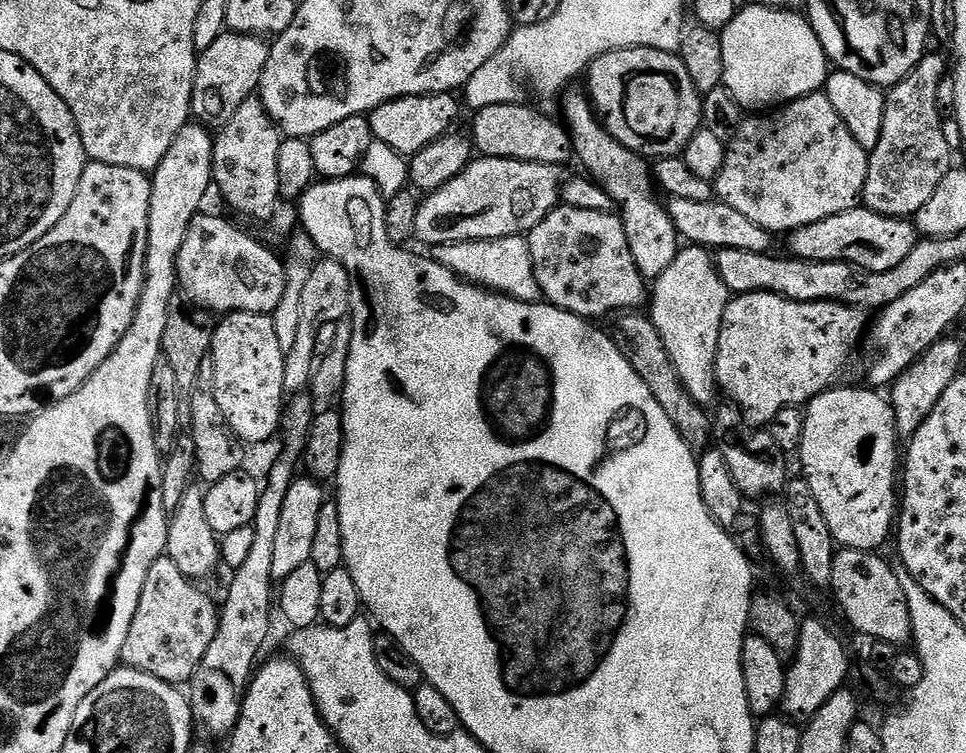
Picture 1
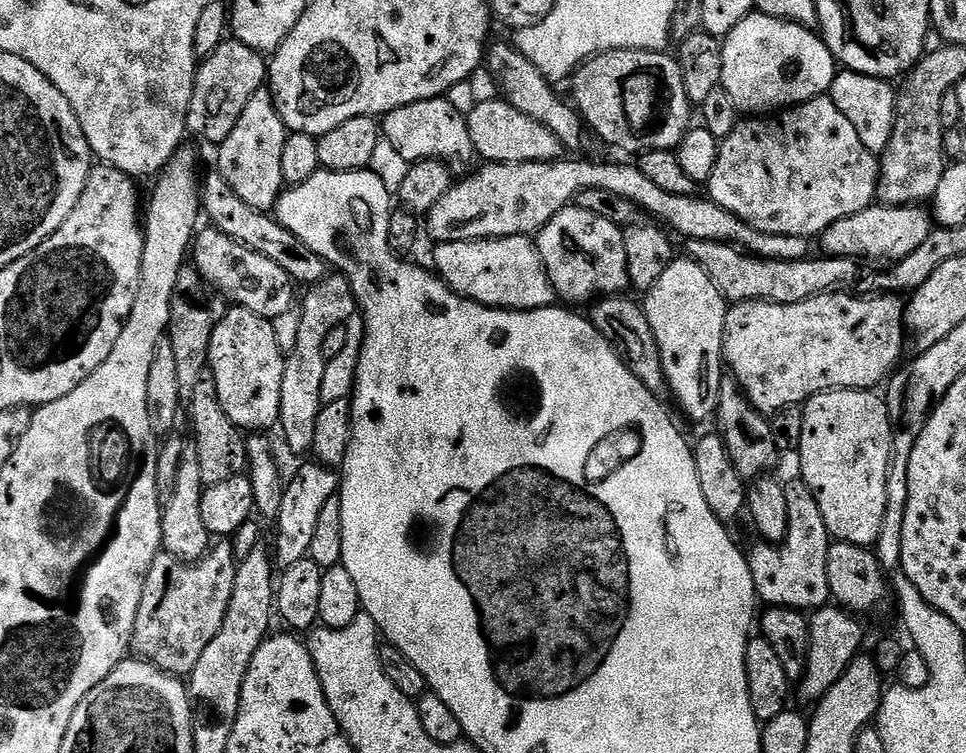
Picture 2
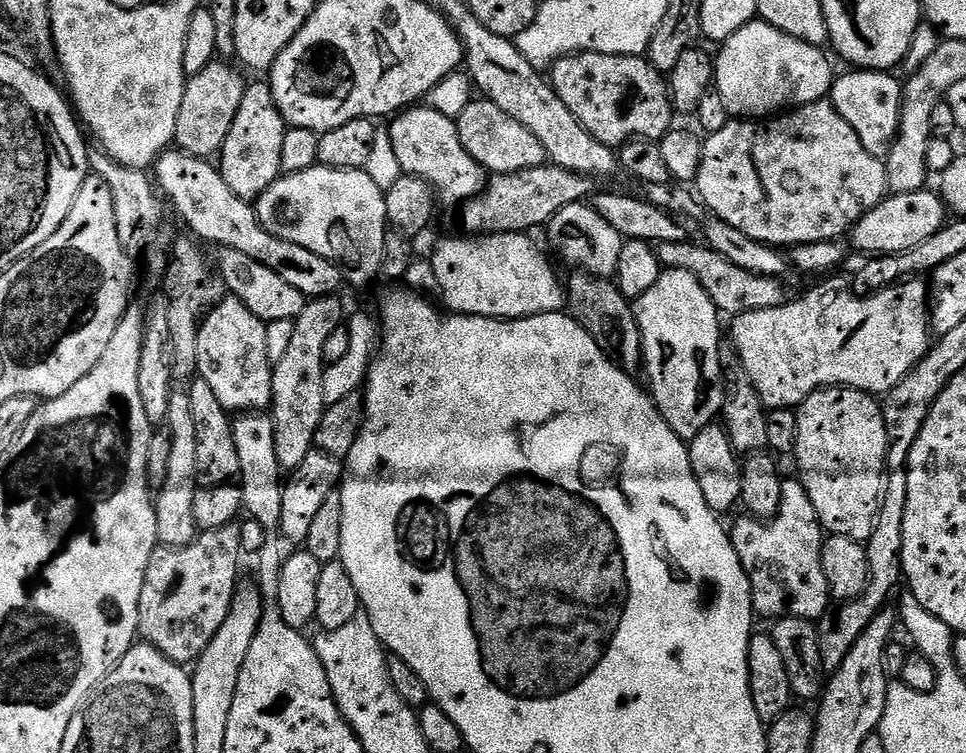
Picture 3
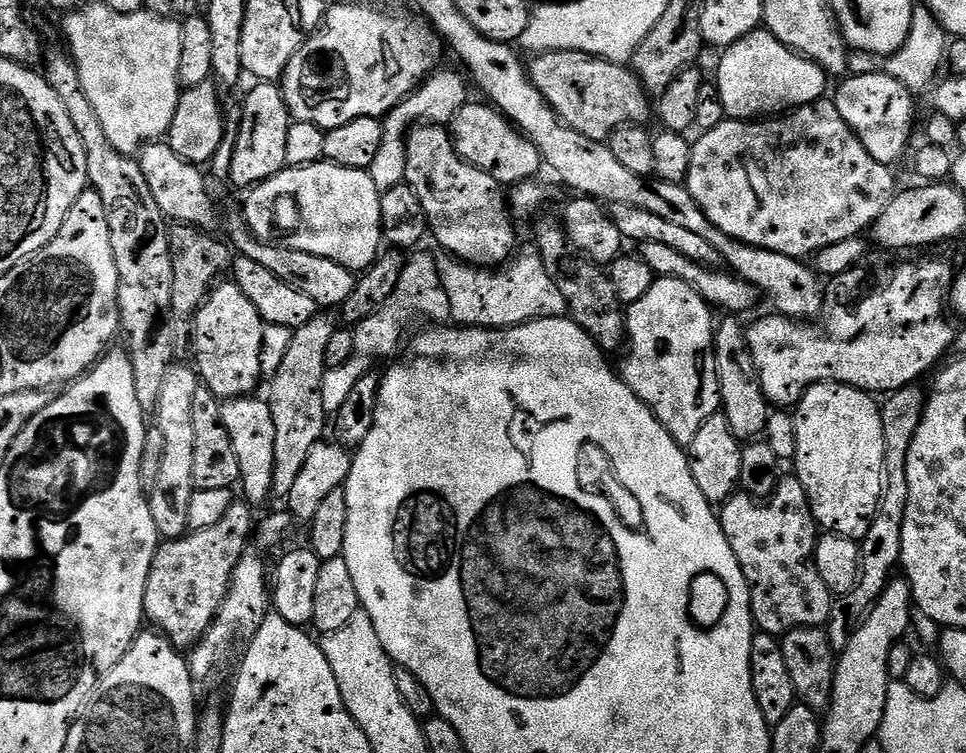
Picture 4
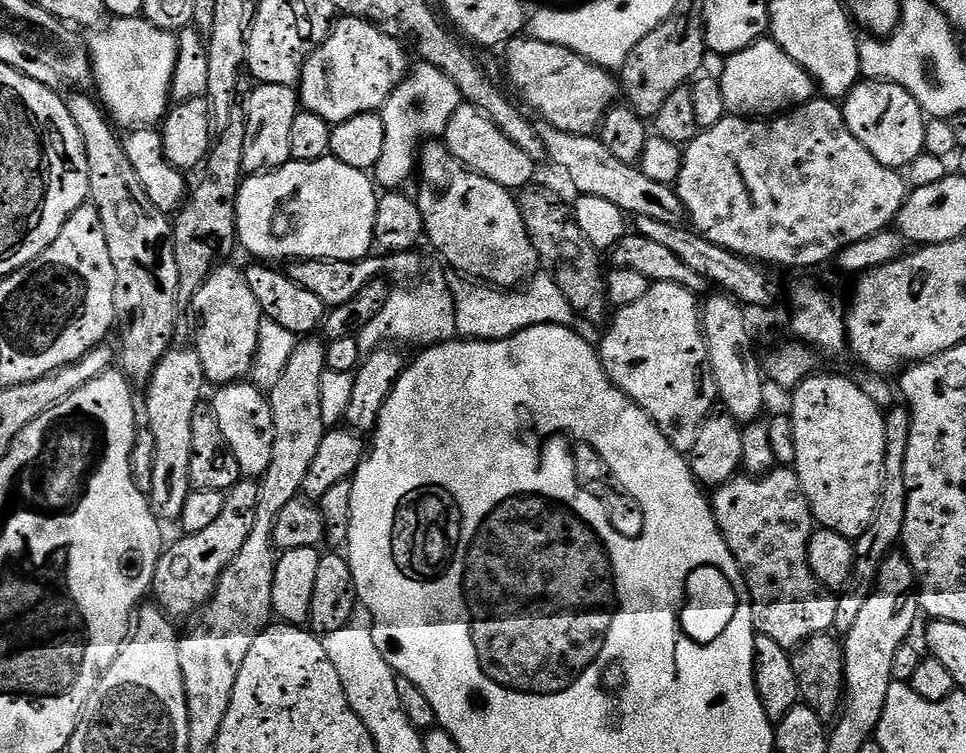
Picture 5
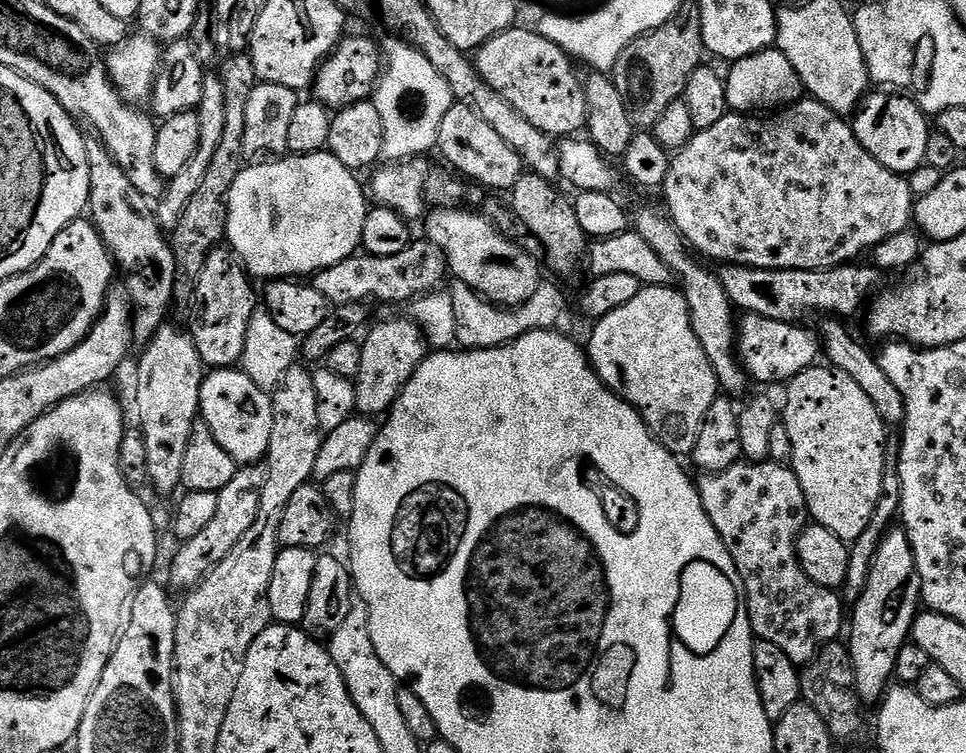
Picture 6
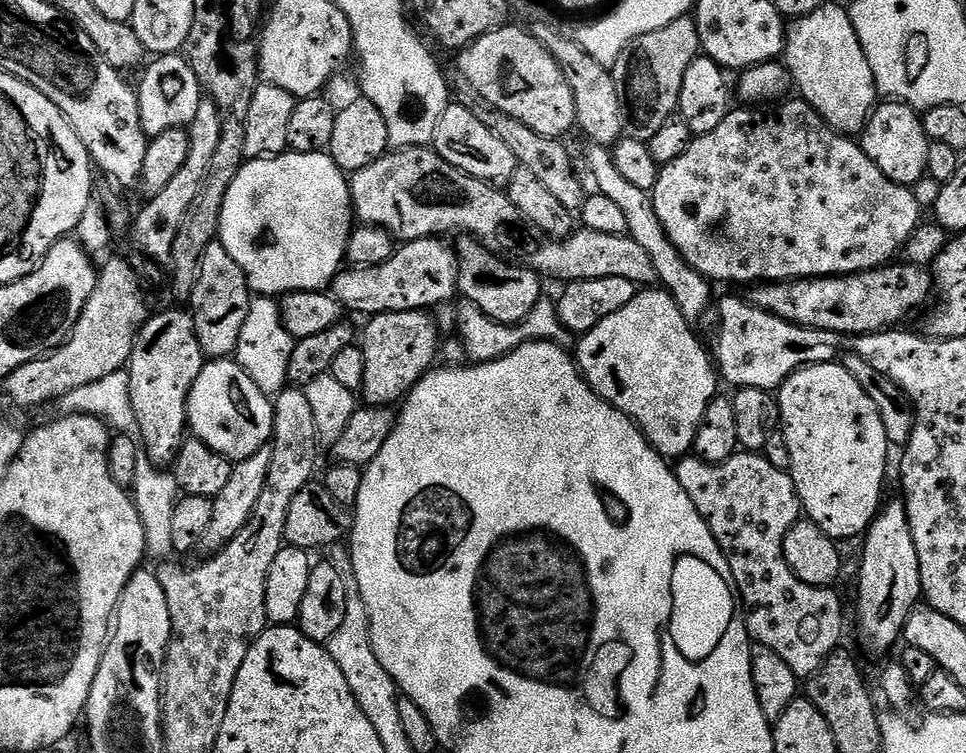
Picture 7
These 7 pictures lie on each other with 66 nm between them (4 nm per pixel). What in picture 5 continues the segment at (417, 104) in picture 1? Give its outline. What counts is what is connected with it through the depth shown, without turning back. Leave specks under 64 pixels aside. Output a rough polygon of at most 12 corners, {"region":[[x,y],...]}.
{"region":[[436,138],[419,149],[424,236],[505,290],[540,255],[517,197]]}

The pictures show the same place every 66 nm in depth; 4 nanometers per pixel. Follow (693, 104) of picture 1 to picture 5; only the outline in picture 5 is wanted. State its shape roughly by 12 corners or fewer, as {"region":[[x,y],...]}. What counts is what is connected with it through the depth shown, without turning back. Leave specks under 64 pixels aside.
{"region":[[517,38],[508,80],[544,124],[593,135],[617,77],[566,46]]}

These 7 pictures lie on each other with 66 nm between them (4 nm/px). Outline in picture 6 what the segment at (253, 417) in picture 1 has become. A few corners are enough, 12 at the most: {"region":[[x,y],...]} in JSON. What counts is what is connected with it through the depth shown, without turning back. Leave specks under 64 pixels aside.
{"region":[[215,248],[195,277],[190,335],[205,369],[240,364],[258,292]]}

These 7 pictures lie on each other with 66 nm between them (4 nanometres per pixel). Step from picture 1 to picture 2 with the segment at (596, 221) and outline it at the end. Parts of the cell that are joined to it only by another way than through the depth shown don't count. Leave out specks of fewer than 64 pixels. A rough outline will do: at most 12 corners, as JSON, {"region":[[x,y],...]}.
{"region":[[575,206],[535,242],[565,305],[629,287],[624,229]]}

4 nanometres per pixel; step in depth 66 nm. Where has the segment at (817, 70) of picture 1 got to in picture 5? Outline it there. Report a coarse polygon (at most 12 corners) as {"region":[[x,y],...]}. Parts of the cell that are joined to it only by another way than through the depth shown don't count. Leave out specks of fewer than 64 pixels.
{"region":[[770,38],[723,61],[733,116],[775,118],[817,95]]}

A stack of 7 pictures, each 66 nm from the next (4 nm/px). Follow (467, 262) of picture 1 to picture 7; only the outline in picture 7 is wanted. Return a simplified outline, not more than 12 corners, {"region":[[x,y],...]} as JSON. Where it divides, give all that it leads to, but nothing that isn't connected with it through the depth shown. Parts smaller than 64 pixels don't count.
{"region":[[541,298],[517,324],[478,306],[456,308],[455,335],[467,359],[485,364],[532,340],[565,350],[573,333]]}

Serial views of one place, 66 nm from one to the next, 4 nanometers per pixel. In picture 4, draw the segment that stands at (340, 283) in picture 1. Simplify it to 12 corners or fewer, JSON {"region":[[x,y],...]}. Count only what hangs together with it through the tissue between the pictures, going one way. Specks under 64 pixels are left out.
{"region":[[332,314],[295,329],[266,393],[272,496],[287,498],[326,432]]}

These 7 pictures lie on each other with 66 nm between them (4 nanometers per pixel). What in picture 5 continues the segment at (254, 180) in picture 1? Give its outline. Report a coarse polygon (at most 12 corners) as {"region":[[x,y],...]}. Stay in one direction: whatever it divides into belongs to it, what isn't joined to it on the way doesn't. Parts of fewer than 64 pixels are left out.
{"region":[[257,83],[243,101],[245,173],[292,159],[290,130],[301,111],[286,84]]}

